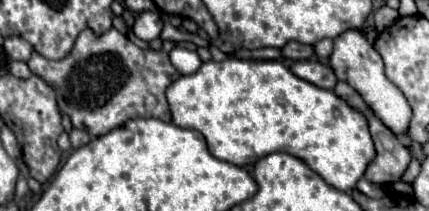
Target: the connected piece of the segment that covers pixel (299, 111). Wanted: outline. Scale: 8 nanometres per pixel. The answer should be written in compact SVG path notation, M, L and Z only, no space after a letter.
M224 59L220 63L206 61L192 75L182 75L166 89L166 99L172 113L172 123L184 129L196 129L204 135L208 151L222 161L238 167L254 165L256 159L274 151L284 151L302 159L314 173L318 173L330 187L352 191L364 175L368 161L374 157L374 143L368 123L362 113L348 109L332 91L320 89L284 67L280 61L246 61Z

